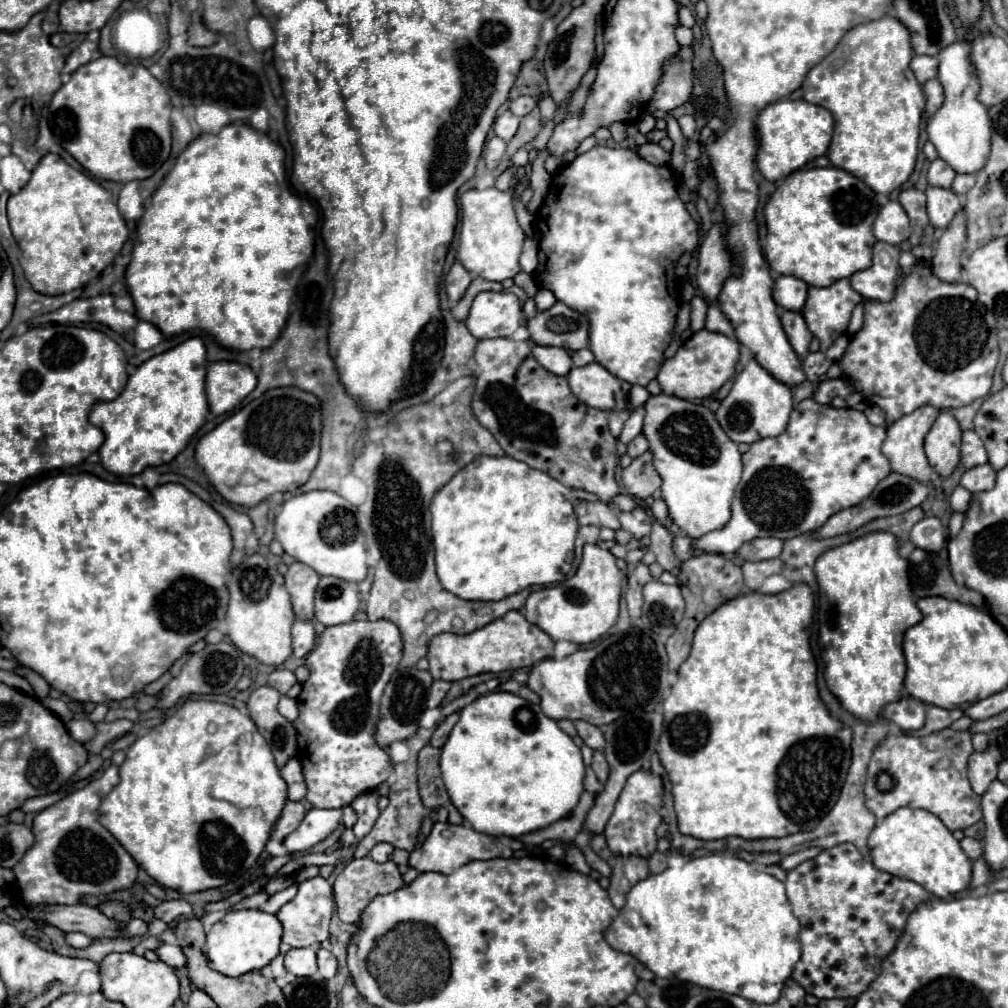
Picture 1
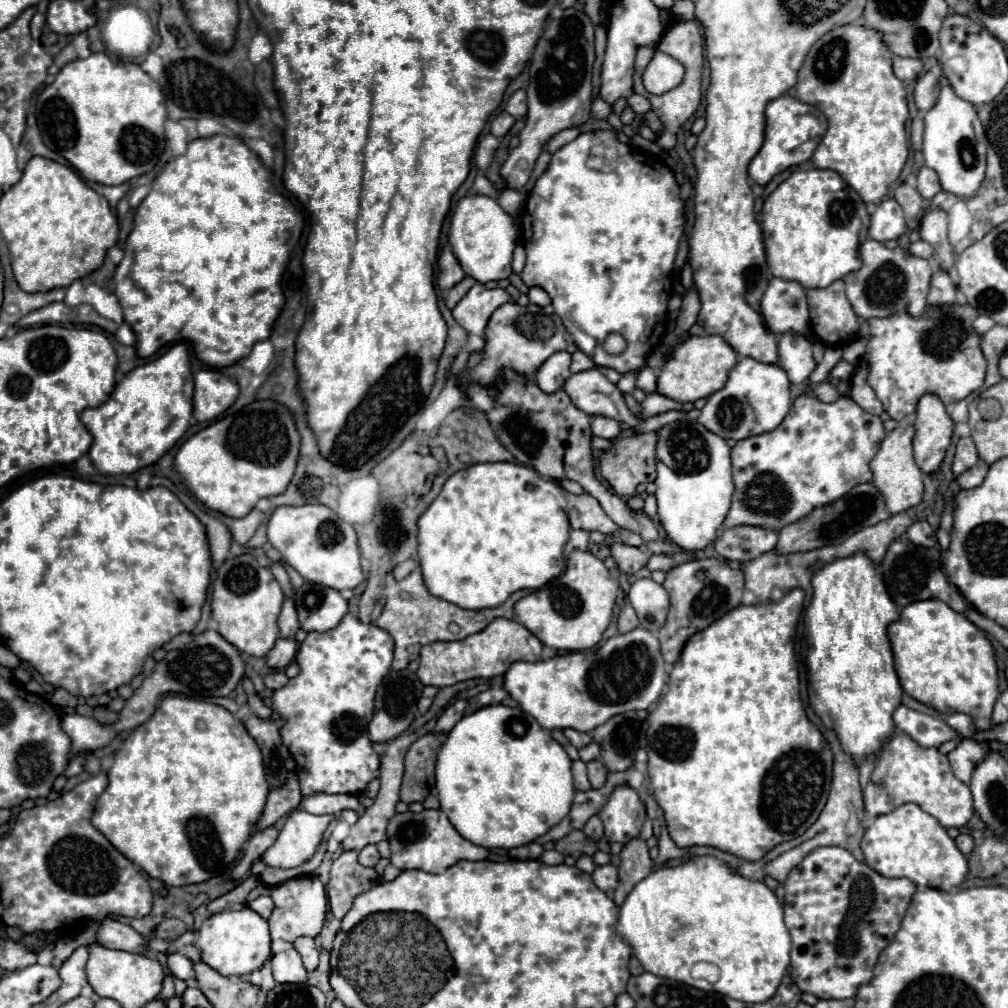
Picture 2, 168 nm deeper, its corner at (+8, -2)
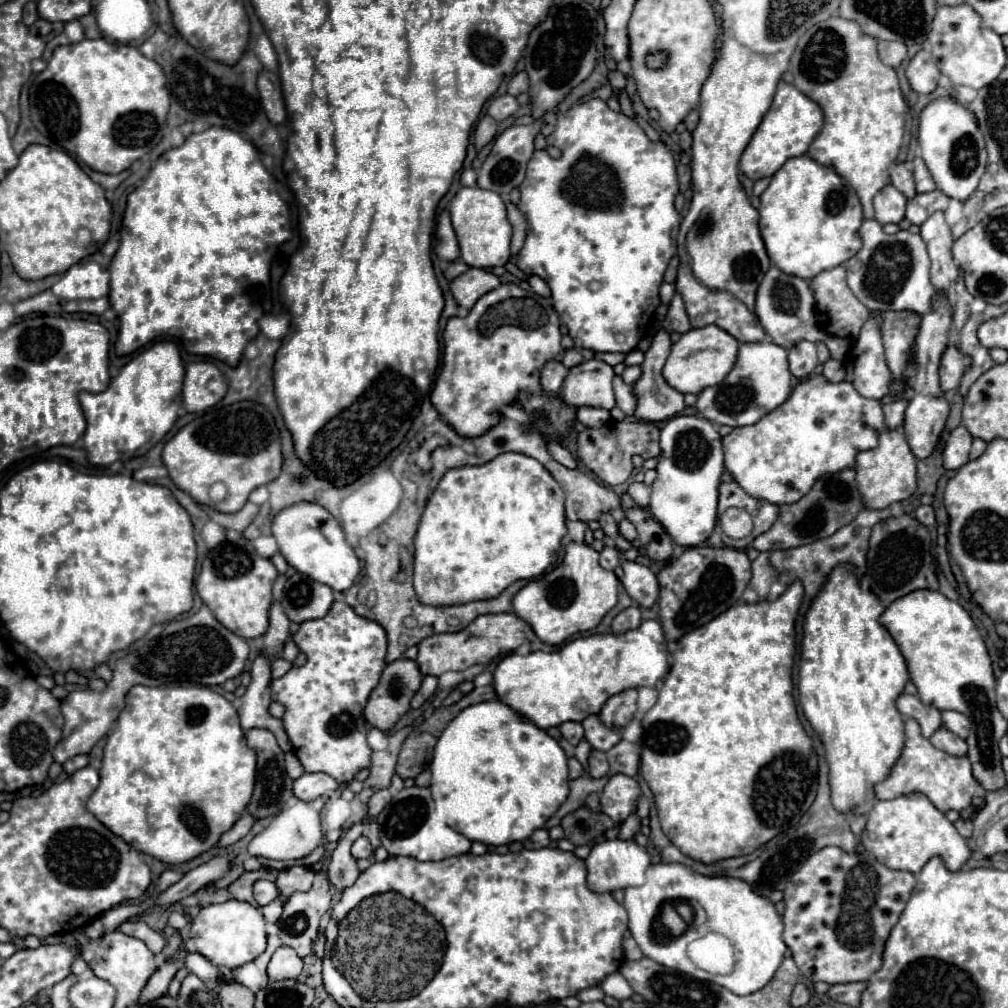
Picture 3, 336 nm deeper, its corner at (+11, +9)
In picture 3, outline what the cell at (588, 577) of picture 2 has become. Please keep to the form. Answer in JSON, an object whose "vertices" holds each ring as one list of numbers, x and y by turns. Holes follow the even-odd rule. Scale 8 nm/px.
{"vertices":[[569,543,559,567,529,581,521,591,517,591,513,597,513,609,533,627,535,635,543,643,561,645,575,633,595,629,605,613,617,605,617,589,617,575,599,565,599,553,593,547,585,543]]}

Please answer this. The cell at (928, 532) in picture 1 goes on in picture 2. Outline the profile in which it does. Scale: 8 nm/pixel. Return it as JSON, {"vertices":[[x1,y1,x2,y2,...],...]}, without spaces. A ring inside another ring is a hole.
{"vertices":[[914,522,908,528,906,538,914,544,920,544,920,546,934,546,936,544,936,534,928,522]]}

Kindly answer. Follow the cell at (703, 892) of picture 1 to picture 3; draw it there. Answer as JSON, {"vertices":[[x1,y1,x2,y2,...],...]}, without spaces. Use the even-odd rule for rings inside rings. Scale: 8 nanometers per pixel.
{"vertices":[[655,863,647,869,647,881,641,887,627,887,625,889,625,901,623,907,629,913,629,931,633,939,637,941,639,949,645,957,677,969,677,972,693,976,703,983,715,983,727,987,735,995,749,995,753,991,759,991,769,983,779,969,783,955,787,951,787,945,781,939,783,933,783,921,777,913,775,905,759,895,749,883,735,877,707,877,701,873,695,873,691,867,685,867,681,863],[667,901,687,901,694,911,691,925,681,933,673,935,663,923,657,923,657,915,661,907],[706,914,705,923,699,925,697,915]]}

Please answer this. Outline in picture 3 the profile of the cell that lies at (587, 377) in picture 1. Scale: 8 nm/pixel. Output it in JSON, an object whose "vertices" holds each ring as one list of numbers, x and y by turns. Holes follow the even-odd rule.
{"vertices":[[601,359,583,361,577,367,571,367,565,381,563,381,563,399,565,403,573,407,603,407,613,409,615,407,615,395,613,395,613,381,615,373,613,367,609,367]]}

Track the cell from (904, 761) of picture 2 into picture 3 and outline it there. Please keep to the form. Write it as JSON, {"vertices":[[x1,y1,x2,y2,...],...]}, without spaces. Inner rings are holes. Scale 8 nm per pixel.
{"vertices":[[915,719,905,721,905,747,897,763,893,765,891,773,885,781,875,785,875,797,877,799,895,799,899,795,909,793,923,793,929,797,929,801,943,813,955,809,963,811,971,805,971,799,977,795,979,785,971,775,971,763,967,757,951,757,945,751,933,747,929,739,921,735,919,723]]}

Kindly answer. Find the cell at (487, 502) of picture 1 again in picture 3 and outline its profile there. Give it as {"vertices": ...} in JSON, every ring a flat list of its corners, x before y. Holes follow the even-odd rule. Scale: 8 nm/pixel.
{"vertices":[[501,453,479,467,449,469,431,493,415,533,415,593,427,605,455,605,493,599,519,579,533,579,555,563,565,527,565,493,533,457]]}

